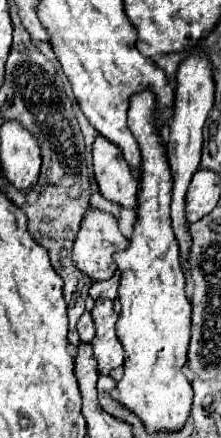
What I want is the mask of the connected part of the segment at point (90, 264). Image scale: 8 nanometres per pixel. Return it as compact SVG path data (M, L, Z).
M88 208L86 216L82 218L78 236L74 240L74 248L72 248L72 260L78 266L78 270L82 270L84 274L88 274L92 280L108 280L114 276L116 272L116 262L112 260L112 254L116 250L124 250L128 246L128 240L122 236L120 228L118 228L118 220L108 214L102 212L98 208Z

